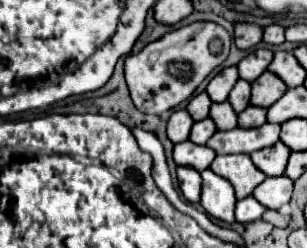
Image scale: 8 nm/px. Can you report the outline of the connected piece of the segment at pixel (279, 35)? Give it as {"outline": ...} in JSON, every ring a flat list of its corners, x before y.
{"outline":[[279,24,267,26,265,32,263,32,263,42,265,42,265,44,271,44,271,46,283,44,283,42,285,42,285,30,283,30]]}

